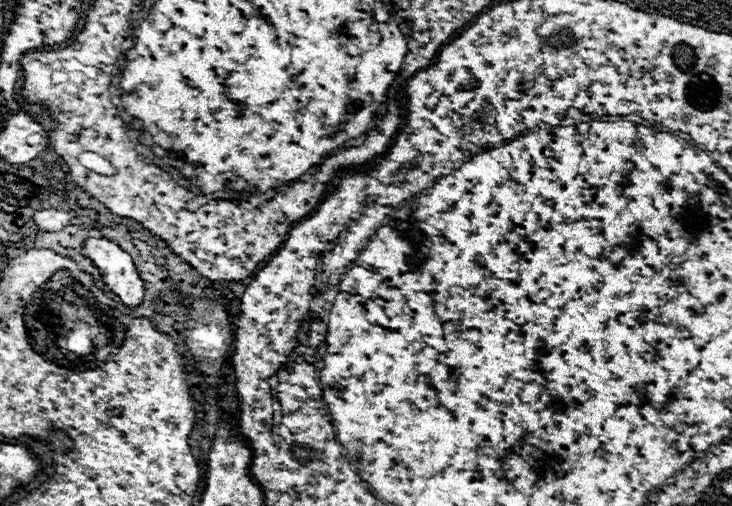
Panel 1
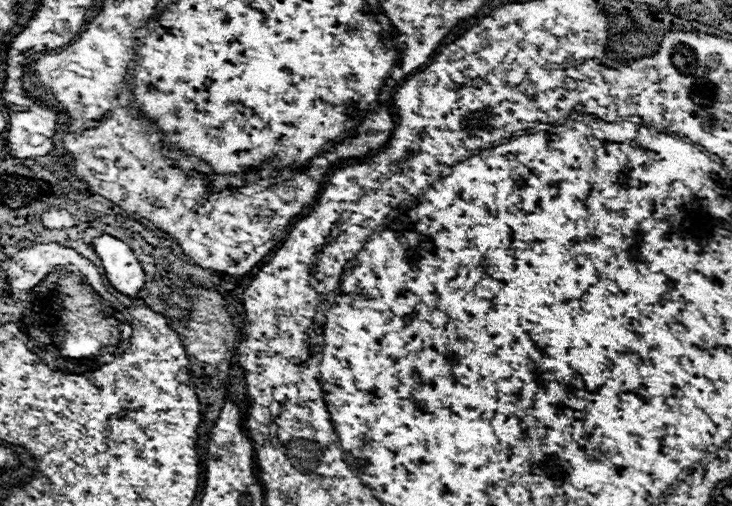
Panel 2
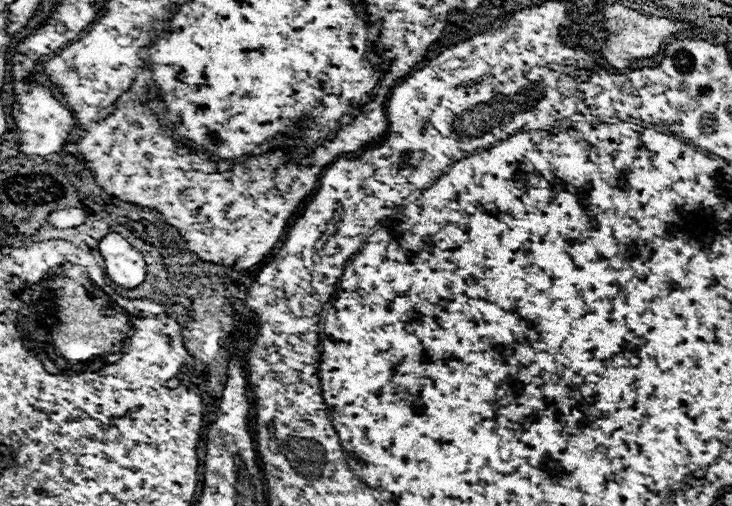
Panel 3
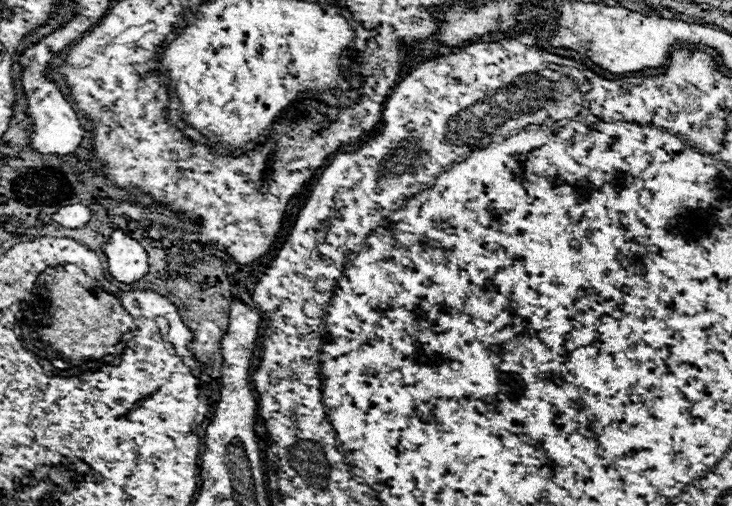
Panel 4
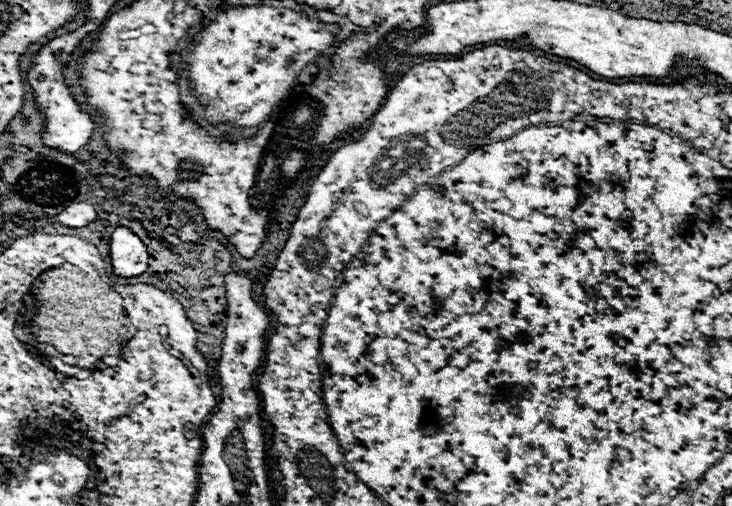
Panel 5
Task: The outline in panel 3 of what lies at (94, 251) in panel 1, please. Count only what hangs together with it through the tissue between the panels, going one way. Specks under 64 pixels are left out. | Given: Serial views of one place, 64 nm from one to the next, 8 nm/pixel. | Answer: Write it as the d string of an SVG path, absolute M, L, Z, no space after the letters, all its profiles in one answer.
M112 232L102 238L98 246L104 262L106 274L122 288L136 288L146 278L146 262L140 250L136 250L126 238Z

